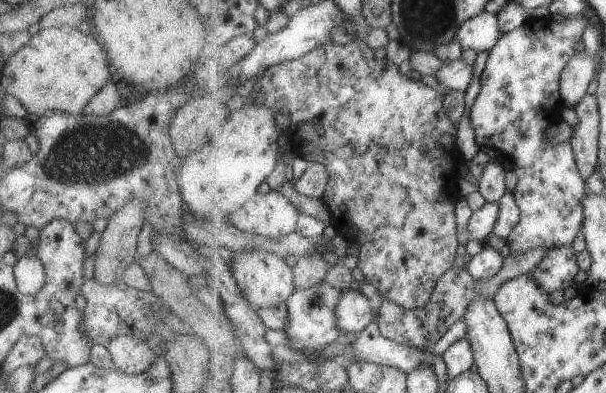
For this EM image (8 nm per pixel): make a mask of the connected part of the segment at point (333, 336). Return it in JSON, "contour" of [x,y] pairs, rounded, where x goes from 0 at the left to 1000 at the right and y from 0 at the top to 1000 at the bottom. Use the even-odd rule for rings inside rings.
{"contour":[[[533,715],[508,735],[490,735],[480,751],[480,758],[474,763],[480,824],[474,830],[472,842],[485,883],[512,893],[526,891],[536,885],[540,875],[551,873],[559,855],[566,852],[556,830],[553,789],[568,743],[569,738],[559,738],[546,728],[543,718]],[[520,753],[530,753],[533,768],[520,774]]]}

